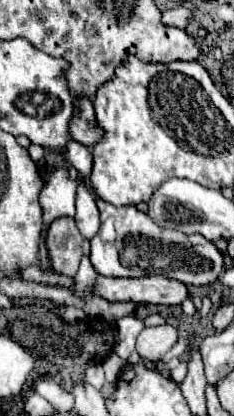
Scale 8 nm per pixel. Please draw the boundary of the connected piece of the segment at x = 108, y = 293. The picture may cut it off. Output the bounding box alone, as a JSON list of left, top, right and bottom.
[93,276,189,306]

